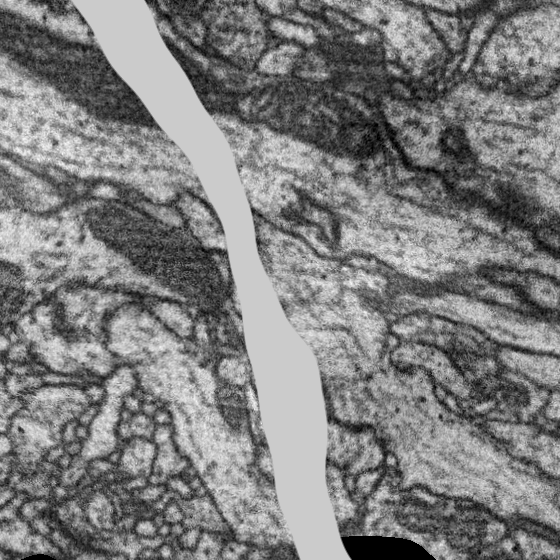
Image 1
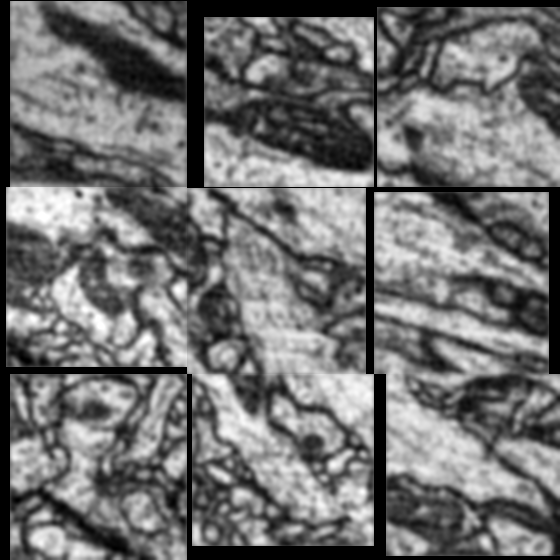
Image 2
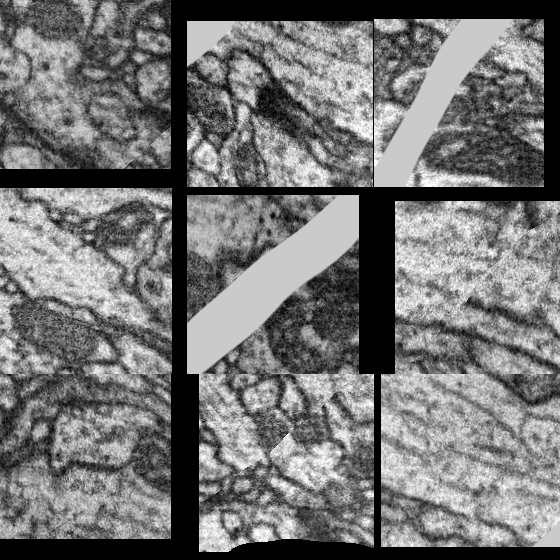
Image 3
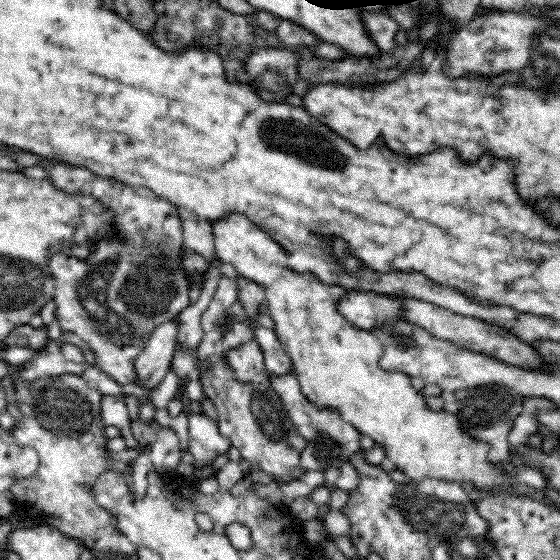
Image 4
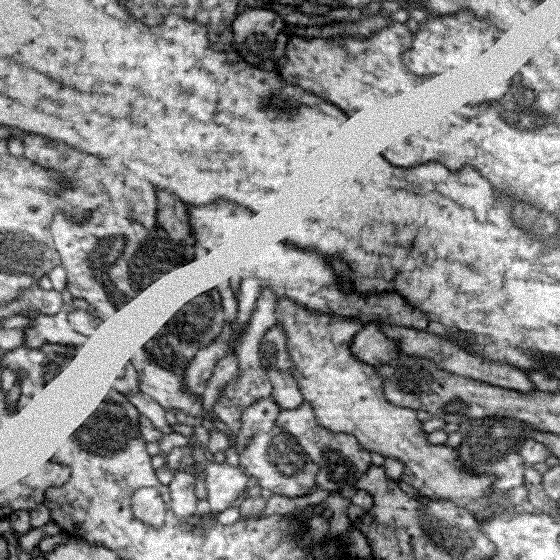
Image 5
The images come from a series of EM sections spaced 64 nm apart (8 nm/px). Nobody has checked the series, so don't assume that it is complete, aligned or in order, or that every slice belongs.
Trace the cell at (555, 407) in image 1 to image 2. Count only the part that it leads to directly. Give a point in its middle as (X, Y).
(539, 398)

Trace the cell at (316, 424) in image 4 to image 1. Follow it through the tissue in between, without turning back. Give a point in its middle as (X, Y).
(356, 450)

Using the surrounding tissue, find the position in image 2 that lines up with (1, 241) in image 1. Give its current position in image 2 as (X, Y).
(20, 211)

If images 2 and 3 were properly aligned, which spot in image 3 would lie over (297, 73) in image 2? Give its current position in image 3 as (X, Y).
(468, 104)

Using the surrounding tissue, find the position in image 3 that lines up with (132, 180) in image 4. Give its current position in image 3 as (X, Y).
(492, 518)

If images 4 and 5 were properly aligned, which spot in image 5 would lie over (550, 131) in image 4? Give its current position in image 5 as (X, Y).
(523, 154)

